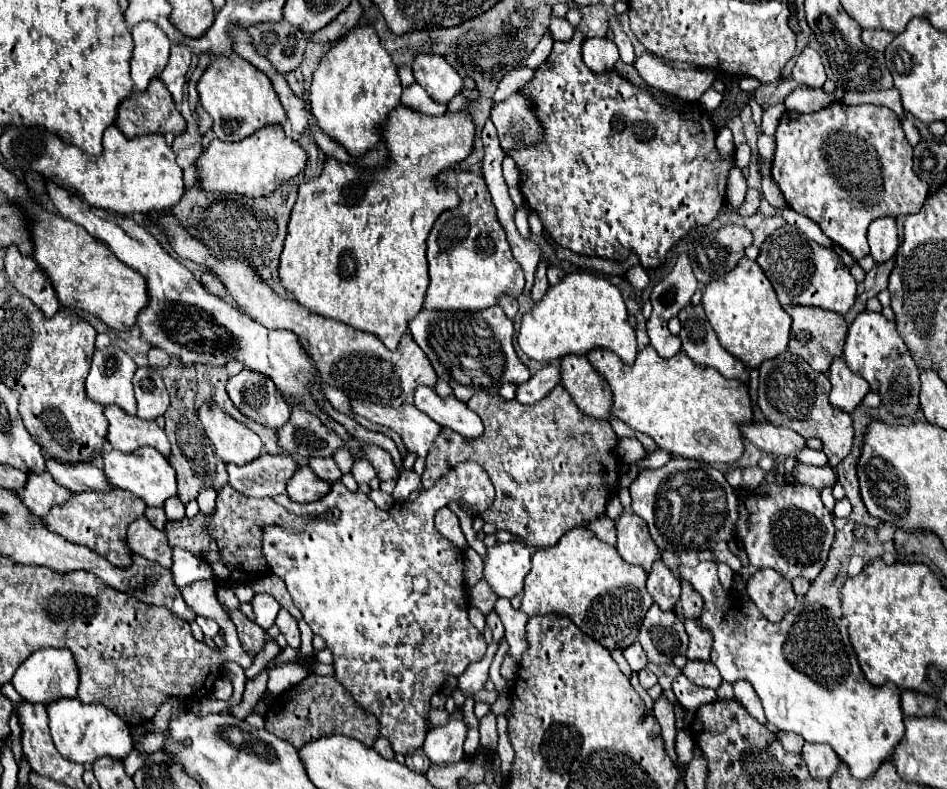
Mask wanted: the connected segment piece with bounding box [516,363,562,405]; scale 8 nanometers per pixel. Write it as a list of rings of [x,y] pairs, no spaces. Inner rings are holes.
[[[556,363],[540,369],[534,377],[528,379],[528,383],[522,383],[516,387],[516,399],[524,405],[538,403],[560,383],[560,375],[562,375],[560,365],[556,365]]]

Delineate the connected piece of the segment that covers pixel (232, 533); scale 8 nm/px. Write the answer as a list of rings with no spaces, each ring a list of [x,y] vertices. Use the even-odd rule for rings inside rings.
[[[226,483],[222,489],[218,489],[216,509],[210,515],[198,513],[196,517],[186,517],[184,521],[167,521],[164,531],[172,549],[180,547],[190,551],[212,569],[218,587],[232,589],[240,583],[250,583],[270,573],[268,561],[260,545],[264,527],[282,525],[290,533],[298,533],[304,531],[306,523],[310,523],[310,515],[296,517],[278,503],[274,503],[274,499],[248,499],[236,495],[236,491],[232,491],[232,487]]]

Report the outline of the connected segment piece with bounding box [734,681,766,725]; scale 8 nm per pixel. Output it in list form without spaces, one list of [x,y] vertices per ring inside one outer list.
[[[736,681],[736,683],[734,683],[734,699],[736,699],[738,703],[742,703],[754,719],[758,719],[762,725],[766,723],[766,715],[764,715],[762,701],[760,701],[760,697],[756,695],[752,683],[748,683],[748,681]]]

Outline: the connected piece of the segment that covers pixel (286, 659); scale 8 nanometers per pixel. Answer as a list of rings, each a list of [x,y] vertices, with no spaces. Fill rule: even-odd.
[[[300,619],[298,627],[300,627],[302,645],[298,649],[292,649],[292,647],[282,649],[282,653],[272,663],[276,667],[298,665],[298,667],[306,669],[310,675],[322,675],[322,677],[332,675],[332,665],[324,665],[324,663],[316,661],[316,655],[314,655],[314,649],[312,649],[312,629],[308,627],[308,623],[304,619]]]

